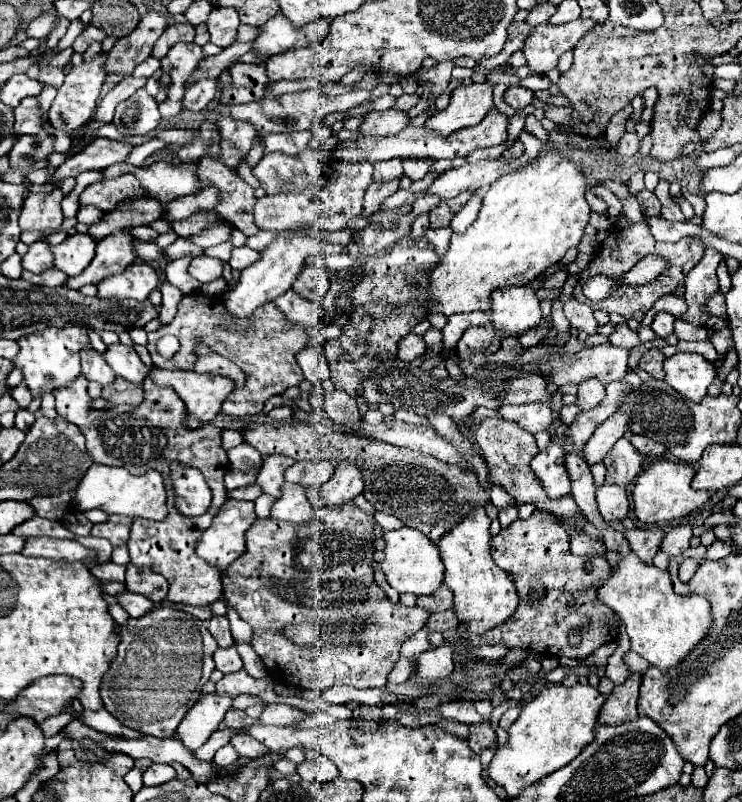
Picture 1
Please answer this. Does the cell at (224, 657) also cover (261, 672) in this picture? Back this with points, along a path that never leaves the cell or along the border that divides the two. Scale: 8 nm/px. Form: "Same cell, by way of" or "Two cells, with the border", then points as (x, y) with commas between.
Two cells, with the border (233, 643), (235, 644), (237, 651), (239, 652), (239, 655), (241, 656), (243, 662), (243, 669)

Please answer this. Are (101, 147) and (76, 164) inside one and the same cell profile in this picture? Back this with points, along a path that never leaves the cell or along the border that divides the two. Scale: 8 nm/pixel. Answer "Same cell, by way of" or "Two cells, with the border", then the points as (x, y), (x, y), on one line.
Same cell, by way of (91, 159)

